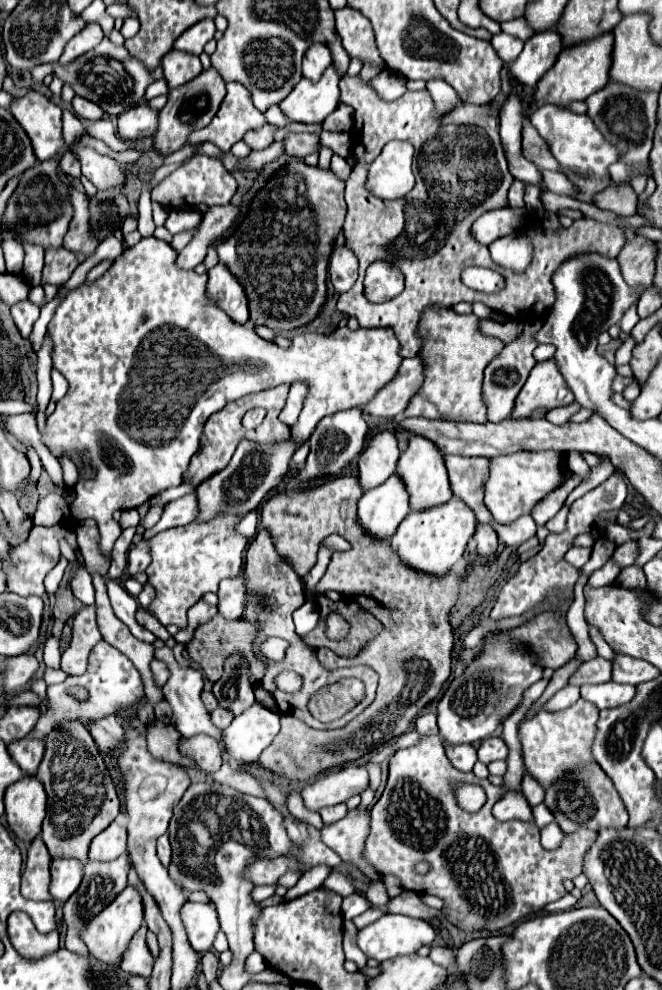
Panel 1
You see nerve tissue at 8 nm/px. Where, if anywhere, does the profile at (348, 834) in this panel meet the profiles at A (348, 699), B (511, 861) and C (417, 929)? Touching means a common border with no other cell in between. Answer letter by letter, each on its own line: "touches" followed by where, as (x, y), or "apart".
A: apart
B: touches (363, 848)
C: apart

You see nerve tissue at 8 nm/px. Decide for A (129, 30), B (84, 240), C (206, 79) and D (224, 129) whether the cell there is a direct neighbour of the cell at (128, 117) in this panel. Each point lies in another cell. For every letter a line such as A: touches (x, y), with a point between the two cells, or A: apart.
A: apart
B: apart
C: touches (157, 124)
D: apart

